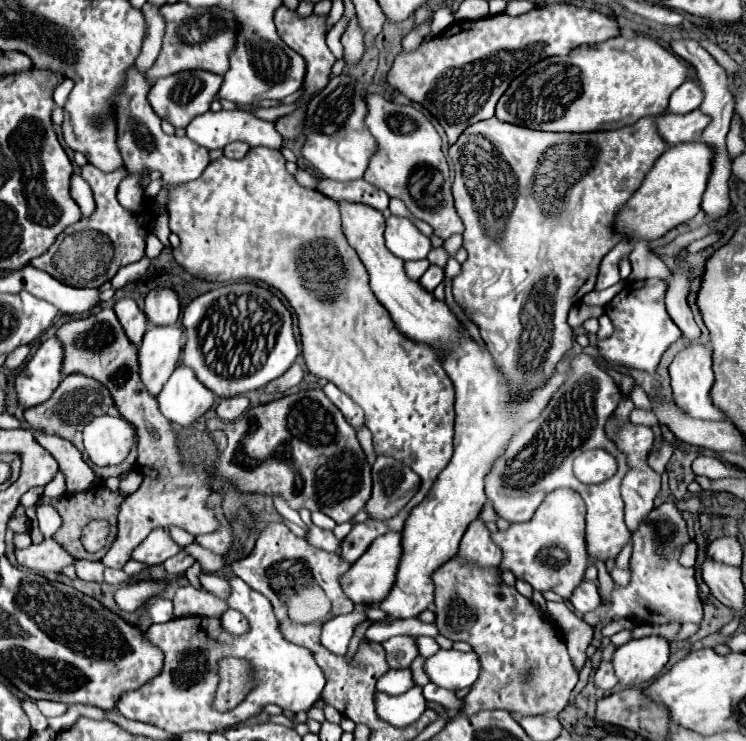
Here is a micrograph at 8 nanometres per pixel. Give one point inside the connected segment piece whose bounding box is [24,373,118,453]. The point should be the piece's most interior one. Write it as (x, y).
(79, 399)

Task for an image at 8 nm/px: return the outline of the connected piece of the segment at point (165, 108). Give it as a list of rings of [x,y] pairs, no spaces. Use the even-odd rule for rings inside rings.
[[[180,71],[168,77],[160,77],[156,79],[148,101],[152,105],[152,109],[162,117],[168,119],[174,127],[186,127],[194,117],[206,113],[212,105],[212,101],[216,99],[218,91],[222,85],[222,77],[210,71]]]

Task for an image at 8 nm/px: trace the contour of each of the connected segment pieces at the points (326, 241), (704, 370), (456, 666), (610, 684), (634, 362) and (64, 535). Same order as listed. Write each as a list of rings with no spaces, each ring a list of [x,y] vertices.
[[[254,147],[246,153],[246,157],[242,159],[228,159],[228,157],[220,157],[216,161],[212,161],[204,175],[196,181],[190,181],[190,183],[184,183],[184,185],[168,185],[162,181],[162,189],[168,191],[168,203],[166,203],[166,209],[168,209],[168,215],[170,215],[170,229],[172,231],[180,231],[178,237],[180,237],[180,247],[176,247],[172,251],[174,259],[188,271],[192,273],[194,277],[202,277],[206,281],[218,281],[218,283],[234,283],[234,281],[262,281],[270,287],[276,287],[290,303],[290,307],[294,309],[294,313],[298,315],[298,323],[300,323],[300,333],[302,333],[302,353],[304,353],[304,359],[306,359],[306,367],[312,375],[316,377],[324,377],[328,379],[330,383],[334,383],[340,391],[344,391],[356,405],[362,407],[364,411],[364,419],[366,419],[366,427],[372,431],[372,445],[374,445],[374,451],[376,455],[390,455],[398,461],[402,461],[404,465],[408,465],[412,471],[416,471],[422,479],[422,485],[418,489],[418,493],[410,499],[410,503],[392,519],[388,521],[364,521],[364,523],[356,523],[352,525],[352,531],[346,535],[346,539],[340,543],[340,557],[346,559],[348,563],[356,563],[364,553],[366,549],[370,547],[370,543],[388,533],[388,531],[402,531],[404,527],[404,521],[408,519],[410,511],[426,497],[426,493],[430,491],[430,487],[434,485],[436,477],[440,475],[440,471],[450,463],[452,459],[452,439],[454,439],[454,387],[452,387],[452,381],[448,379],[448,375],[444,373],[442,365],[440,365],[440,359],[436,355],[436,351],[432,347],[424,347],[424,345],[416,345],[416,343],[410,343],[408,339],[400,339],[400,331],[396,329],[396,325],[392,323],[388,311],[380,305],[380,301],[374,297],[372,289],[370,289],[370,279],[368,279],[368,273],[362,265],[362,261],[358,259],[356,251],[348,245],[348,239],[342,231],[342,221],[340,221],[340,205],[332,199],[328,199],[326,195],[322,195],[320,191],[316,189],[306,189],[302,187],[284,167],[286,159],[282,157],[282,153],[278,149],[270,149],[270,147]]]
[[[700,343],[688,345],[684,351],[680,351],[672,365],[670,365],[670,379],[672,379],[672,391],[676,405],[692,419],[710,419],[710,421],[728,421],[724,411],[716,409],[712,403],[712,383],[714,383],[714,371],[712,371],[712,353],[708,347]]]
[[[440,649],[436,655],[426,659],[424,669],[432,683],[456,691],[474,685],[474,681],[480,675],[480,661],[474,651],[462,653],[456,649]]]
[[[606,661],[600,663],[600,667],[598,667],[596,673],[594,673],[594,683],[596,683],[598,689],[604,689],[604,691],[610,691],[610,689],[616,687],[618,679],[616,679],[616,675],[614,675],[612,663],[606,663]]]
[[[660,279],[628,281],[628,285],[624,285],[624,289],[604,307],[604,313],[612,319],[616,331],[608,339],[598,339],[598,351],[612,365],[656,375],[664,351],[682,335],[664,307],[664,281]]]
[[[94,485],[86,491],[80,491],[80,493],[66,493],[66,495],[60,495],[60,497],[42,497],[40,503],[50,503],[56,507],[56,511],[60,513],[62,517],[62,527],[54,533],[52,539],[56,539],[56,543],[60,543],[74,559],[84,559],[84,549],[82,549],[82,543],[80,543],[80,533],[84,529],[84,523],[90,521],[90,519],[108,519],[112,529],[116,529],[118,525],[118,511],[120,511],[120,505],[122,501],[126,499],[126,495],[116,489],[116,491],[110,491],[106,485]]]

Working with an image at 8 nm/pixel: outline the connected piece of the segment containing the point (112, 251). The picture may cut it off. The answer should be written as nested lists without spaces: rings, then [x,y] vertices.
[[[90,163],[84,165],[82,177],[92,187],[92,193],[96,199],[94,215],[66,227],[58,235],[54,245],[44,255],[32,259],[30,265],[50,273],[54,279],[66,285],[98,289],[104,283],[108,283],[118,273],[118,269],[140,261],[144,257],[144,239],[149,233],[147,227],[152,219],[152,212],[149,205],[144,205],[140,213],[130,213],[116,201],[116,189],[118,189],[118,183],[124,179],[124,175],[126,175],[126,169],[104,173]]]

